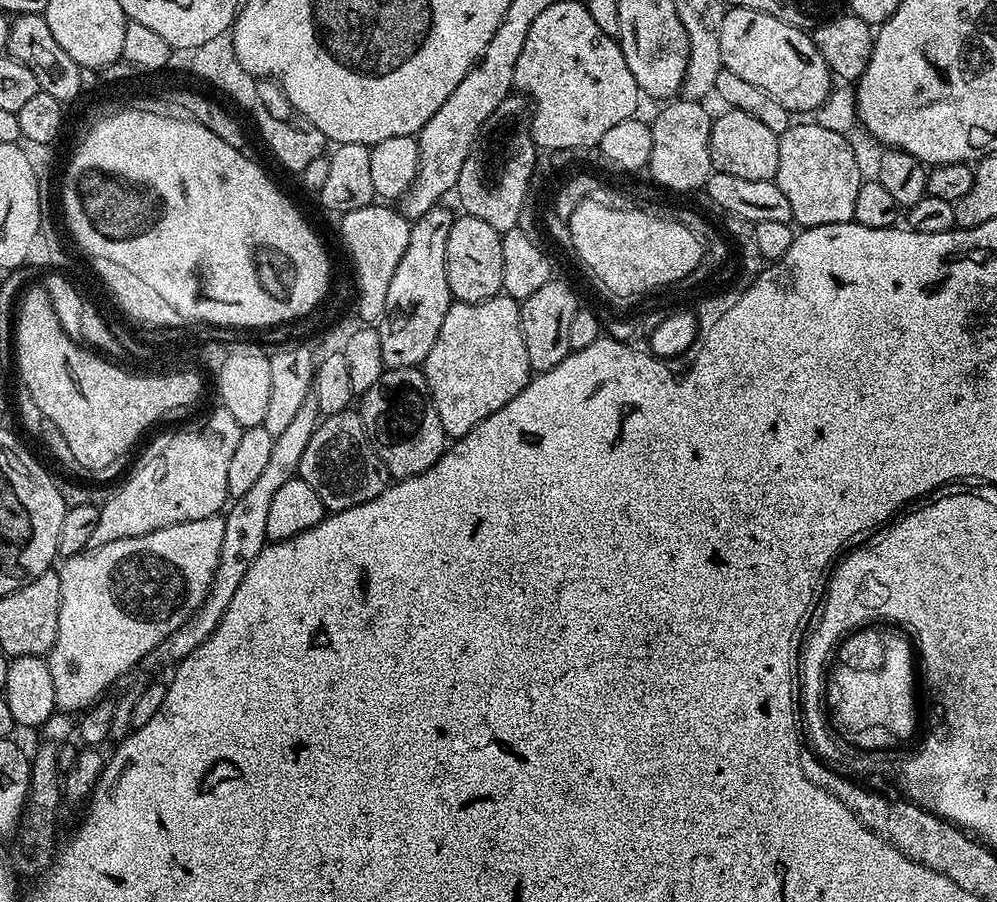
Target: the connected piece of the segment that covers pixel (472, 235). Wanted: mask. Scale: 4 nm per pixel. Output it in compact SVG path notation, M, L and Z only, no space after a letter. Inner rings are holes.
M460 214L450 226L450 238L446 238L446 282L450 282L453 301L473 304L501 295L502 242L501 232L481 218Z

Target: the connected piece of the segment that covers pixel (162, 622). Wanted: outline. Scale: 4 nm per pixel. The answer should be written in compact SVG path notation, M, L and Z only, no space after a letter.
M223 515L198 518L194 522L155 528L150 534L97 544L78 556L67 557L64 565L59 565L62 602L58 610L58 638L46 657L50 678L54 678L54 698L59 711L80 714L91 708L119 676L126 675L135 664L137 667L166 634L174 634L182 622L190 619L206 598L214 578L223 529Z

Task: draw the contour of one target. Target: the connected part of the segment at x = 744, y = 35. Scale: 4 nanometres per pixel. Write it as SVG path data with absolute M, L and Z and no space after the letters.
M728 8L722 18L718 46L722 50L723 68L758 86L758 90L766 90L770 98L786 106L789 114L815 114L833 90L832 71L826 66L826 58L818 54L811 35L803 28L770 18L770 14L749 8Z

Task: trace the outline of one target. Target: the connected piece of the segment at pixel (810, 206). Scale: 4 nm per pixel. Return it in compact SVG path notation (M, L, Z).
M793 123L779 137L776 184L790 202L792 220L801 229L827 224L846 224L854 214L854 198L862 183L860 164L847 135L826 130L818 123Z

